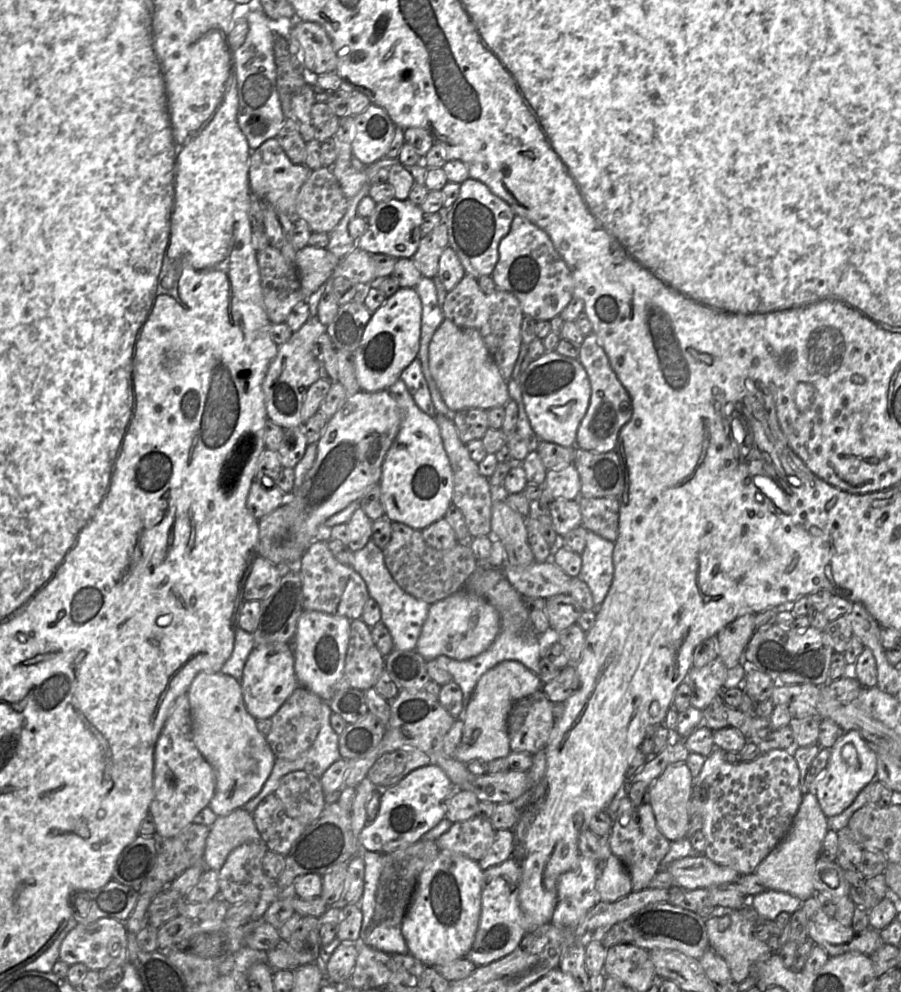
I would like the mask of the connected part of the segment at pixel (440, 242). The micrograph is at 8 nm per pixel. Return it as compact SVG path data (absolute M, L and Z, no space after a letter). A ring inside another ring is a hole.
M441 222L428 235L420 240L417 251L412 257L423 277L434 278L438 272L439 259L448 247L448 234L445 222Z

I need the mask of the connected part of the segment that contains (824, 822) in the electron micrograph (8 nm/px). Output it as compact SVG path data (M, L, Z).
M813 792L803 794L789 831L757 866L754 874L766 889L790 893L801 901L815 895L815 865L828 830L828 818L823 813L816 795Z

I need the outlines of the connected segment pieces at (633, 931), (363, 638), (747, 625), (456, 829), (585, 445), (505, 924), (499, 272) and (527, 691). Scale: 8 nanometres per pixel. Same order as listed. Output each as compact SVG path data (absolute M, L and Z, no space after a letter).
M668 902L652 903L613 925L601 939L601 944L606 949L615 945L633 945L648 951L674 950L699 960L710 949L705 919L693 911Z
M361 619L350 622L344 674L350 687L365 691L374 687L384 669L384 657L371 636L371 628Z
M745 614L729 623L716 635L718 657L732 668L743 660L748 642L756 630L756 614Z
M474 817L452 824L436 844L440 851L450 851L479 862L491 847L496 830L490 819Z
M594 333L585 336L579 347L578 360L587 372L591 395L587 412L577 430L576 447L598 453L615 451L619 432L633 413L630 395L613 371L607 354Z
M512 858L484 871L479 925L472 947L464 957L476 967L487 965L509 955L527 934L526 919L518 898L520 879L520 868Z
M515 215L508 234L499 243L498 254L497 264L491 274L497 289L512 293L518 299L524 316L529 316L535 321L550 321L560 316L573 298L573 279L567 264L552 244L548 234L525 217Z
M505 660L487 671L478 681L469 703L457 719L463 720L463 735L455 753L455 759L468 764L474 759L490 762L507 758L511 752L507 733L507 718L513 705L520 699L540 690L540 677L522 663Z

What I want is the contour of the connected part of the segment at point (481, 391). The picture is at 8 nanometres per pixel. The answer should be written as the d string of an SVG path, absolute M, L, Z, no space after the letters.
M444 319L429 343L428 365L443 401L452 411L468 408L489 410L504 407L512 400L507 381L503 379L482 336L473 328L460 328Z

